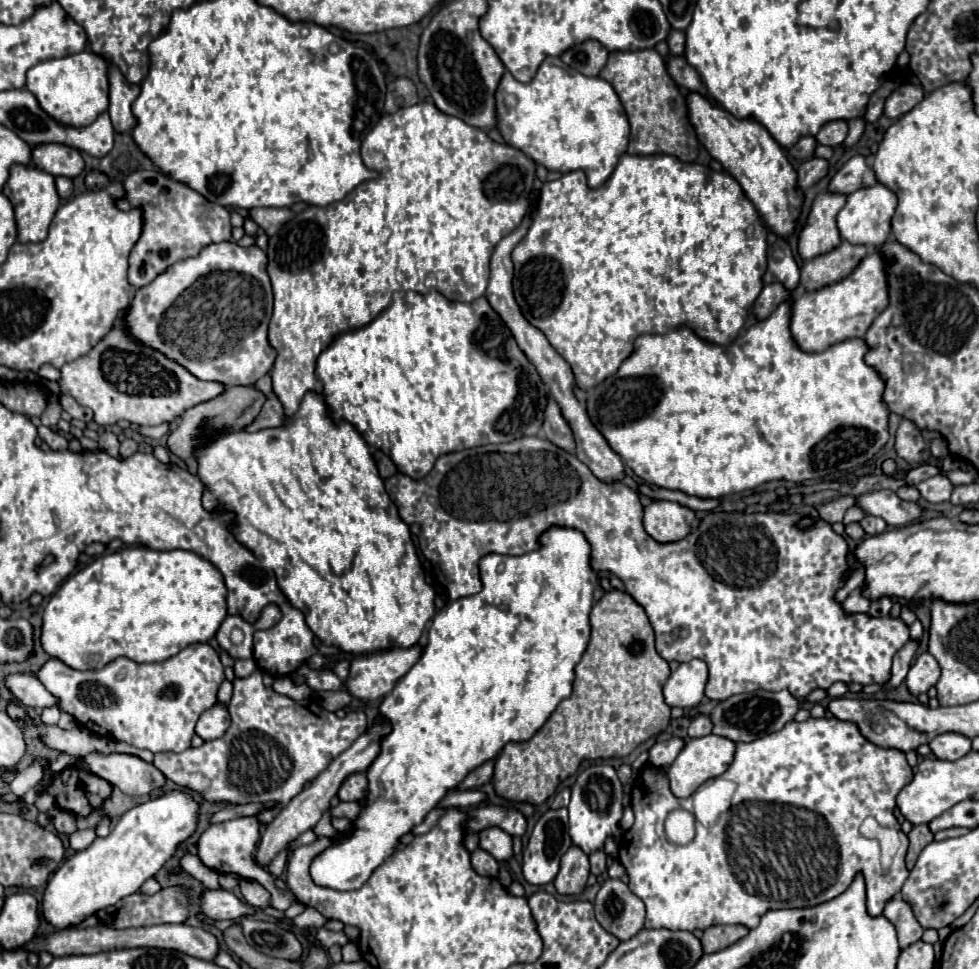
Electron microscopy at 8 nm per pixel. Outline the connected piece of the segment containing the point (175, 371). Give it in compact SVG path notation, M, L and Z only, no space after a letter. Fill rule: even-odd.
M125 310L119 314L119 320L115 322L113 330L85 356L65 364L61 368L61 382L45 382L49 390L53 390L55 394L71 394L79 404L87 406L93 410L93 420L101 426L109 426L109 424L117 424L119 420L129 420L129 422L137 422L137 424L145 424L145 426L159 426L163 422L175 422L179 416L183 416L183 412L187 408L193 408L195 404L203 404L203 400L211 400L215 396L219 396L219 392L223 392L223 384L219 382L205 382L195 378L191 372L187 372L183 366L179 366L177 362L165 358L161 352L151 350L139 342L135 342L133 338L129 338L125 326L123 326L123 314Z

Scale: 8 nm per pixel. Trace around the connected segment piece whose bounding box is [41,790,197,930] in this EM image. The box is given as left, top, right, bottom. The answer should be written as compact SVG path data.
M177 790L167 792L155 800L149 800L145 804L139 804L127 810L117 822L117 826L109 832L109 836L97 838L89 848L73 854L53 874L53 878L47 882L43 902L41 902L43 918L57 930L71 928L71 926L81 924L89 916L95 916L99 910L117 904L123 896L131 896L139 892L141 884L161 870L161 866L173 856L175 848L193 834L195 826L197 826L197 802L185 792L177 792Z

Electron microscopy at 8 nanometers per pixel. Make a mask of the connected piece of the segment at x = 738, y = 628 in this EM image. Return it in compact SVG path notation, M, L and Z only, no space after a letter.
M519 438L507 444L489 444L489 446L477 446L477 448L469 448L469 450L461 450L461 452L451 452L445 456L439 456L435 462L435 468L421 480L413 480L405 474L395 474L391 478L385 480L385 488L387 494L391 496L391 500L395 502L395 506L399 508L399 514L403 518L403 522L407 524L421 524L421 534L419 534L419 548L425 554L427 560L431 560L433 568L437 568L439 574L439 582L449 590L449 596L453 600L463 598L463 596L471 596L477 594L483 584L481 584L481 576L479 576L479 562L483 556L487 554L509 554L509 556L521 556L533 550L539 550L539 536L543 536L549 528L559 526L559 528L575 528L579 532L585 534L587 542L591 544L591 568L595 572L601 570L609 570L611 574L615 574L623 584L625 584L625 592L629 596L633 596L633 600L643 606L643 610L649 616L649 622L655 630L655 644L657 644L657 652L661 658L665 658L667 662L675 660L675 662L683 662L683 660L693 660L699 658L709 666L709 682L705 688L705 696L711 700L727 700L733 694L739 692L753 692L753 690L789 690L795 698L803 698L807 694L811 694L817 688L827 690L831 684L835 682L859 682L859 684L883 684L889 680L889 672L891 672L891 660L897 654L897 650L901 650L907 642L909 642L909 628L899 620L899 618L869 618L865 614L853 614L847 616L841 610L841 604L835 602L833 594L835 590L843 584L843 572L847 568L847 542L843 540L843 536L835 534L831 530L831 526L827 522L823 522L821 518L815 518L815 526L811 530L799 530L797 528L797 520L801 518L801 514L779 514L779 512L765 512L765 514L741 514L741 512L719 512L719 514L709 514L703 522L699 522L695 526L695 530L683 538L681 542L671 542L671 544L659 544L655 542L643 528L643 506L639 502L637 492L633 492L629 486L625 486L623 482L613 482L613 484L605 484L601 480L597 480L593 476L593 472L587 468L587 464L583 464L575 454L565 452L561 448L557 448L555 444L551 444L549 440L543 438Z

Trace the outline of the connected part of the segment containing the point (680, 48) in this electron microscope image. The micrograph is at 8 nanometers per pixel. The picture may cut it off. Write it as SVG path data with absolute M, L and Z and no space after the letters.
M671 30L667 36L667 44L675 56L681 56L685 52L685 34L681 30Z

